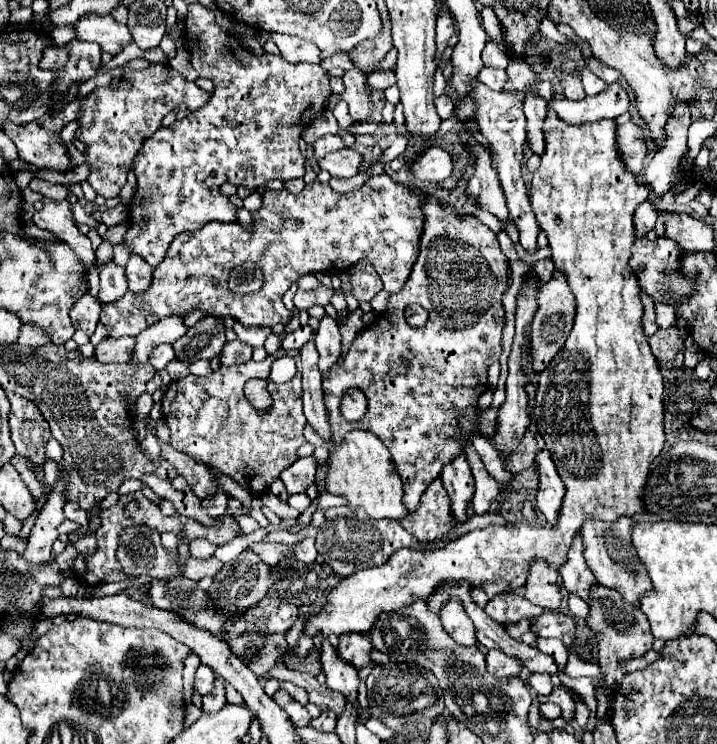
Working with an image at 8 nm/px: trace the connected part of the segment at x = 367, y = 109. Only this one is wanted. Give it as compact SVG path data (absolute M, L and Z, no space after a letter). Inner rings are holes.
M344 71L342 81L346 85L346 91L342 93L342 99L350 107L350 117L357 122L363 122L372 113L372 97L364 91L366 75L358 71Z

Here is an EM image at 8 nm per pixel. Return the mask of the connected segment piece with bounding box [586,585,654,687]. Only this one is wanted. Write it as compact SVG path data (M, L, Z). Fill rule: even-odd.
M602 585L594 587L590 593L590 615L586 619L588 629L596 635L598 639L598 665L604 673L604 681L608 687L618 687L622 681L622 661L624 659L634 659L634 657L644 657L648 649L652 649L654 637L650 633L650 623L646 621L646 615L640 609L634 609L618 597L612 589L606 589Z

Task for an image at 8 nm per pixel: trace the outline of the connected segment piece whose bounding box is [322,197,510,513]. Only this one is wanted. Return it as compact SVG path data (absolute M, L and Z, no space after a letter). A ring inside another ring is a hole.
M426 197L422 209L426 213L426 223L420 241L420 255L406 285L398 293L390 295L386 311L382 315L378 313L376 319L364 327L358 337L354 337L342 361L332 365L328 373L322 373L324 405L332 425L332 439L342 443L342 437L350 429L376 433L392 453L396 471L404 485L402 501L410 513L418 509L420 497L426 487L442 475L444 465L460 455L466 455L466 443L472 435L480 435L478 399L490 387L488 367L498 361L502 353L502 329L506 323L502 297L510 287L508 259L502 253L496 235L484 223L476 217L458 219L456 215L450 215L442 209L436 197ZM412 303L422 305L430 313L424 327L410 327L406 323L404 307ZM352 387L360 389L368 401L368 413L356 423L346 421L340 413L340 401Z

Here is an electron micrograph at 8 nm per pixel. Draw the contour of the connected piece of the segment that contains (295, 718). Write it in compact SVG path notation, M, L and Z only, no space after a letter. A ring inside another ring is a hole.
M276 691L274 701L288 713L288 719L290 719L296 727L306 727L306 725L308 725L308 719L310 719L308 709L306 709L304 705L296 703L286 691Z

